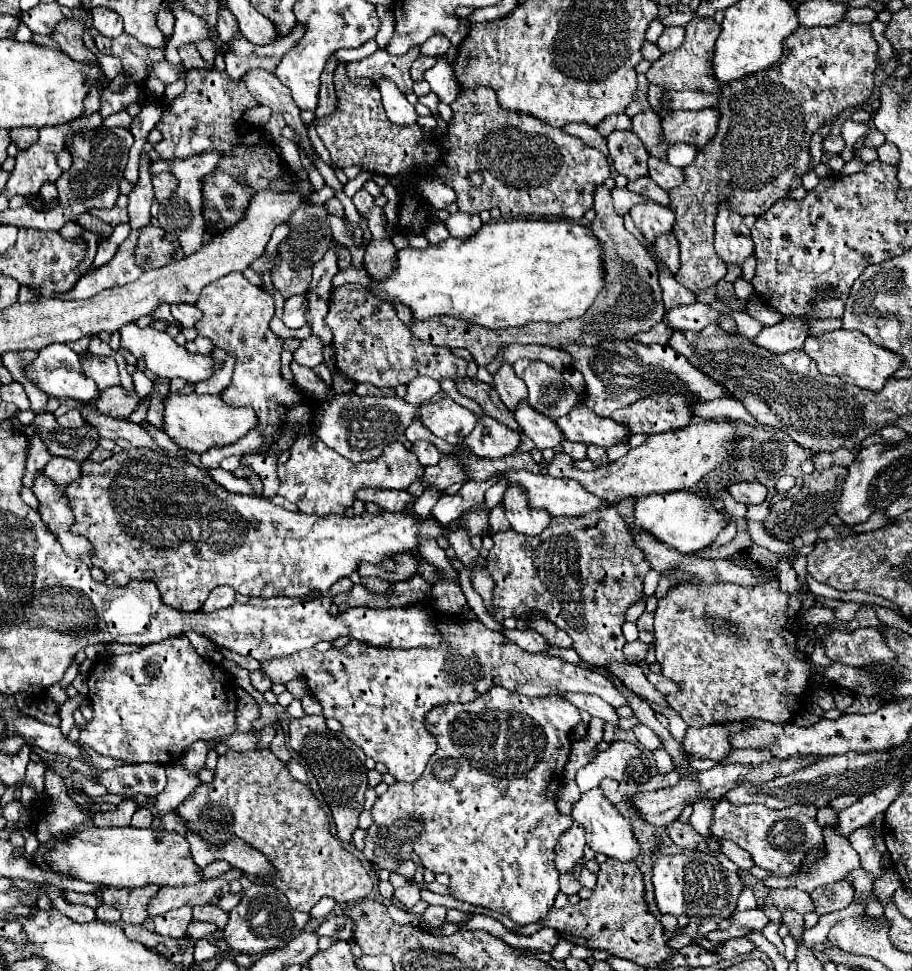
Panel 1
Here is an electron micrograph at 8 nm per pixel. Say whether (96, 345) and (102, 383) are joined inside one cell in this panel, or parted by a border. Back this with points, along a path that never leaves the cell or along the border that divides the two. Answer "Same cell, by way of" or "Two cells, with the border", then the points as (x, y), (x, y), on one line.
Two cells, with the border (88, 352), (94, 353), (95, 355), (109, 356), (115, 358)

